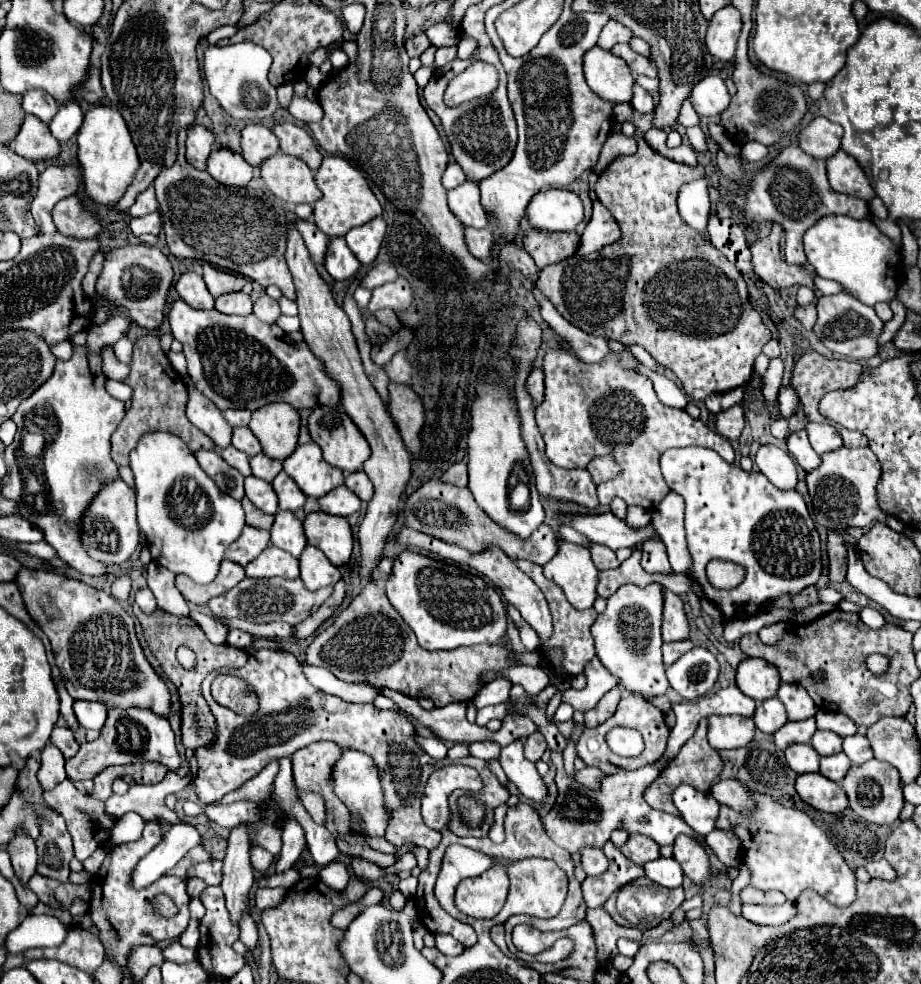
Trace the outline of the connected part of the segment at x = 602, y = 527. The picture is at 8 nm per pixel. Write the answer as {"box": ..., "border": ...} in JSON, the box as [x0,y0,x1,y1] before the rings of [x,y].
{"box":[559,512,657,550],"border":[[[613,512],[605,514],[559,514],[565,526],[571,526],[579,534],[591,540],[591,544],[603,544],[611,550],[637,548],[645,540],[657,538],[655,528],[649,524],[645,528],[631,528],[625,520],[617,518]]]}

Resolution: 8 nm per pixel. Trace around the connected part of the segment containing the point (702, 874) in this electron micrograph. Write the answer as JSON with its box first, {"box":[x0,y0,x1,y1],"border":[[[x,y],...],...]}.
{"box":[673,834,709,882],"border":[[[679,834],[675,838],[675,842],[673,842],[673,858],[681,864],[685,876],[689,876],[693,882],[703,882],[705,878],[709,878],[707,852],[691,836]]]}

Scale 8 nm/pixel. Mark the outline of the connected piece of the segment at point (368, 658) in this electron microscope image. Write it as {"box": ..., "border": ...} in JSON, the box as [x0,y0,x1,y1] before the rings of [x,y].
{"box":[305,580,511,706],"border":[[[369,580],[361,594],[351,600],[335,622],[317,634],[307,646],[305,662],[311,666],[323,666],[347,682],[365,680],[377,688],[391,688],[411,698],[427,696],[437,706],[471,700],[481,688],[479,676],[483,672],[511,666],[511,662],[507,662],[509,650],[497,644],[467,646],[447,652],[427,652],[419,648],[415,634],[395,612],[383,588],[385,582],[382,580]]]}

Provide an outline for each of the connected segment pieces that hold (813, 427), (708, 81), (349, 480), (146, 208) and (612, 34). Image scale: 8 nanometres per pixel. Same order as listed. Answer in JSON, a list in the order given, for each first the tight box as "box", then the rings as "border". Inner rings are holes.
[{"box":[805,422,843,456],"border":[[[809,422],[805,426],[805,430],[807,430],[807,436],[809,436],[809,442],[811,442],[813,450],[819,456],[825,454],[825,452],[831,452],[831,450],[839,450],[839,446],[843,446],[841,434],[829,422],[821,422],[821,424]]]},{"box":[689,76,731,116],"border":[[[707,76],[691,90],[689,100],[699,116],[717,116],[727,108],[731,96],[721,76]]]},{"box":[345,470,373,502],"border":[[[357,470],[357,472],[351,472],[347,478],[345,478],[345,486],[355,492],[363,502],[369,502],[371,496],[373,496],[373,484],[371,480],[367,478],[367,474],[363,470]]]},{"box":[129,186,157,218],"border":[[[149,186],[147,190],[143,190],[137,198],[135,198],[135,204],[129,208],[129,214],[135,218],[135,216],[145,216],[145,214],[151,214],[157,210],[157,200],[155,200],[155,190],[153,186]]]},{"box":[597,20,633,50],"border":[[[611,20],[611,22],[603,28],[603,32],[599,34],[597,46],[603,48],[603,50],[611,50],[611,46],[617,44],[617,42],[629,42],[631,36],[633,36],[633,34],[631,34],[627,28],[621,28],[619,22]]]}]

